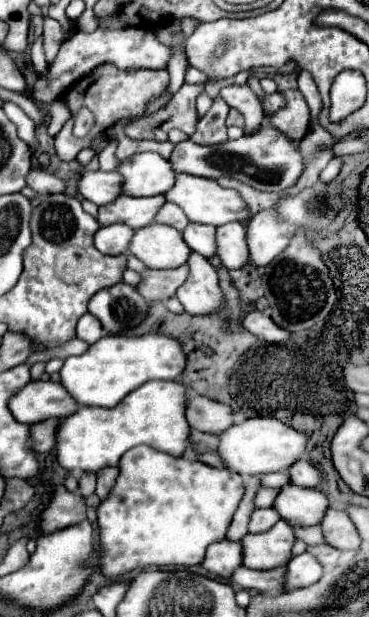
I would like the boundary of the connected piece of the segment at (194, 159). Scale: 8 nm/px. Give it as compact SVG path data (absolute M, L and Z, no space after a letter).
M266 113L266 119L254 133L244 133L236 141L224 141L220 145L206 145L206 147L196 145L190 139L178 143L170 155L174 169L178 169L178 173L190 173L214 179L220 179L222 175L232 175L260 191L282 191L296 185L298 177L306 169L300 153L300 143L292 141L274 125L270 125L268 115L270 113Z

